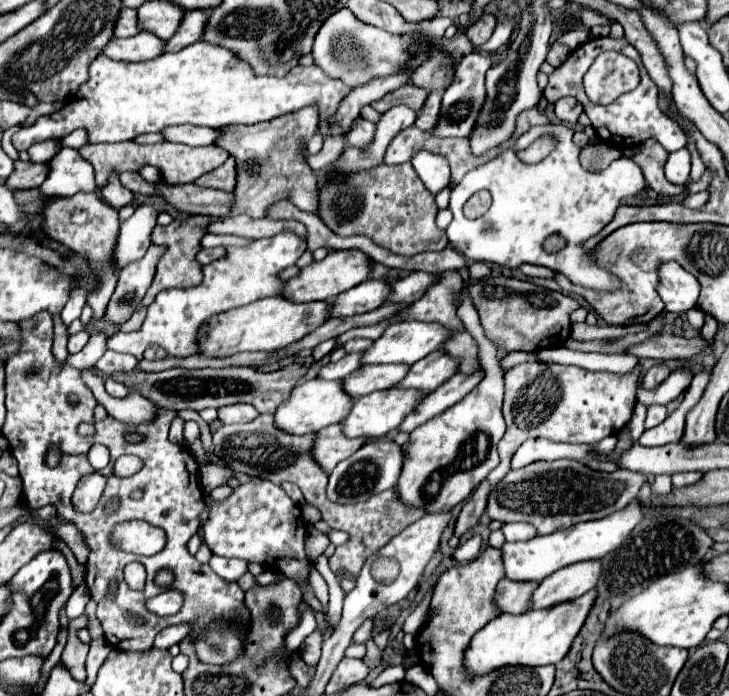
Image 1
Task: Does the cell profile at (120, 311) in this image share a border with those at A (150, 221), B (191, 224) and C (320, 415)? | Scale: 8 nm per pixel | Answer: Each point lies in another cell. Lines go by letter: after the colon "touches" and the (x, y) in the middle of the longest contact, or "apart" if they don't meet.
A: touches (137, 258)
B: touches (154, 273)
C: apart

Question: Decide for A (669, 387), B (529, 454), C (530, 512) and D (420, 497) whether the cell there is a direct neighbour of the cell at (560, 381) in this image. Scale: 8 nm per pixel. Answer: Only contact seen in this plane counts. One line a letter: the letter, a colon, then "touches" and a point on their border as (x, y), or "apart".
A: touches (635, 391)
B: touches (556, 442)
C: touches (502, 477)
D: touches (504, 431)

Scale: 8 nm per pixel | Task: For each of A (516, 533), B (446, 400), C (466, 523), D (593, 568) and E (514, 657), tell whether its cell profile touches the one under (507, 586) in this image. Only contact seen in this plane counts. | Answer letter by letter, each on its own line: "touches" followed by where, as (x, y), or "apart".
A: apart
B: apart
C: apart
D: touches (532, 594)
E: touches (516, 613)

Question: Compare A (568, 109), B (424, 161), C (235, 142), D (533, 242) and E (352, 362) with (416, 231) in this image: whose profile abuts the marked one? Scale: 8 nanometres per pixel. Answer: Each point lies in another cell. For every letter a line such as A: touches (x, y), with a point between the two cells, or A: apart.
A: apart
B: touches (420, 179)
C: touches (317, 196)
D: touches (446, 236)
E: apart

